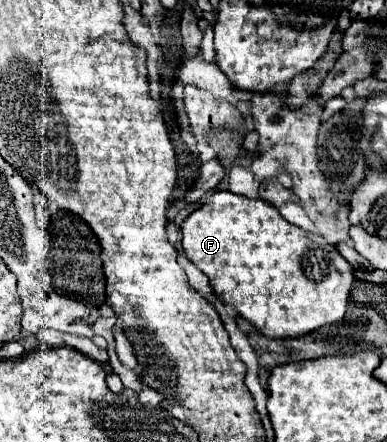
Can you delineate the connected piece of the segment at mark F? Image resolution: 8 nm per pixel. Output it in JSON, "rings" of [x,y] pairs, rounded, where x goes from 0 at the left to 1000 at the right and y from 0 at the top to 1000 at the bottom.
{"rings":[[[558,432],[470,500],[465,518],[481,581],[537,622],[553,663],[687,762],[775,762],[889,717],[915,636],[910,604],[868,568],[868,559],[848,554],[827,532],[744,505],[708,464],[677,450],[605,441],[594,432]]]}

